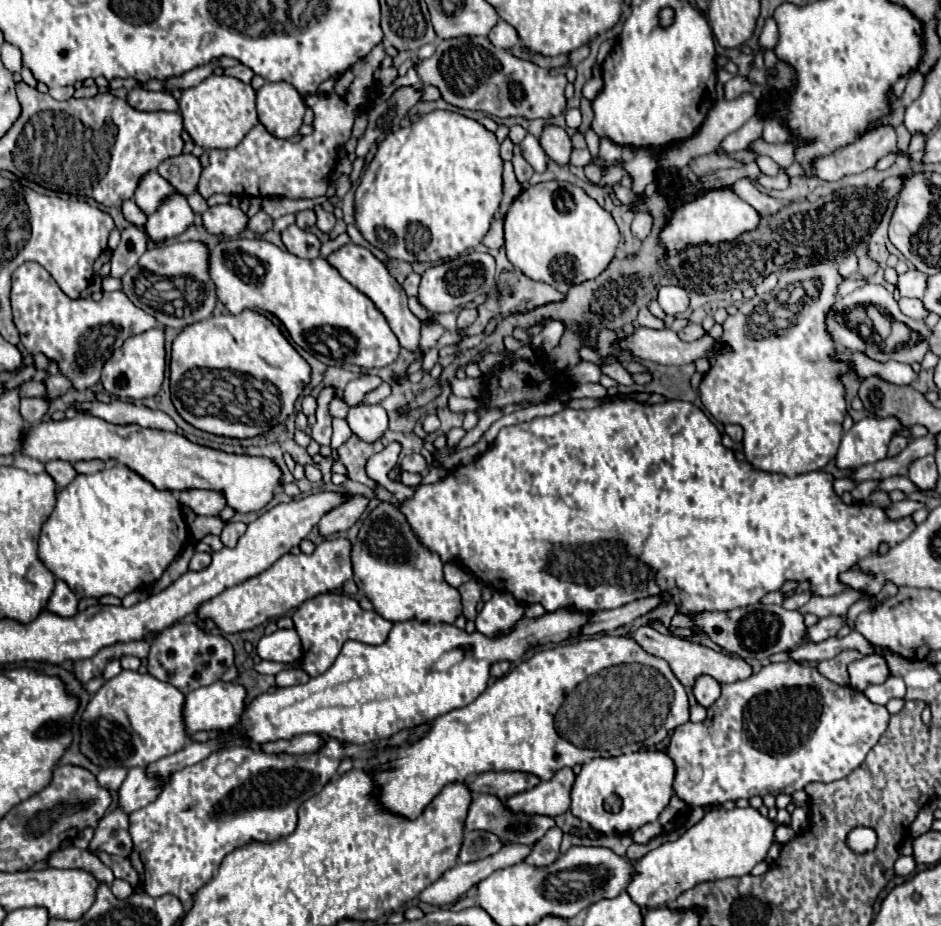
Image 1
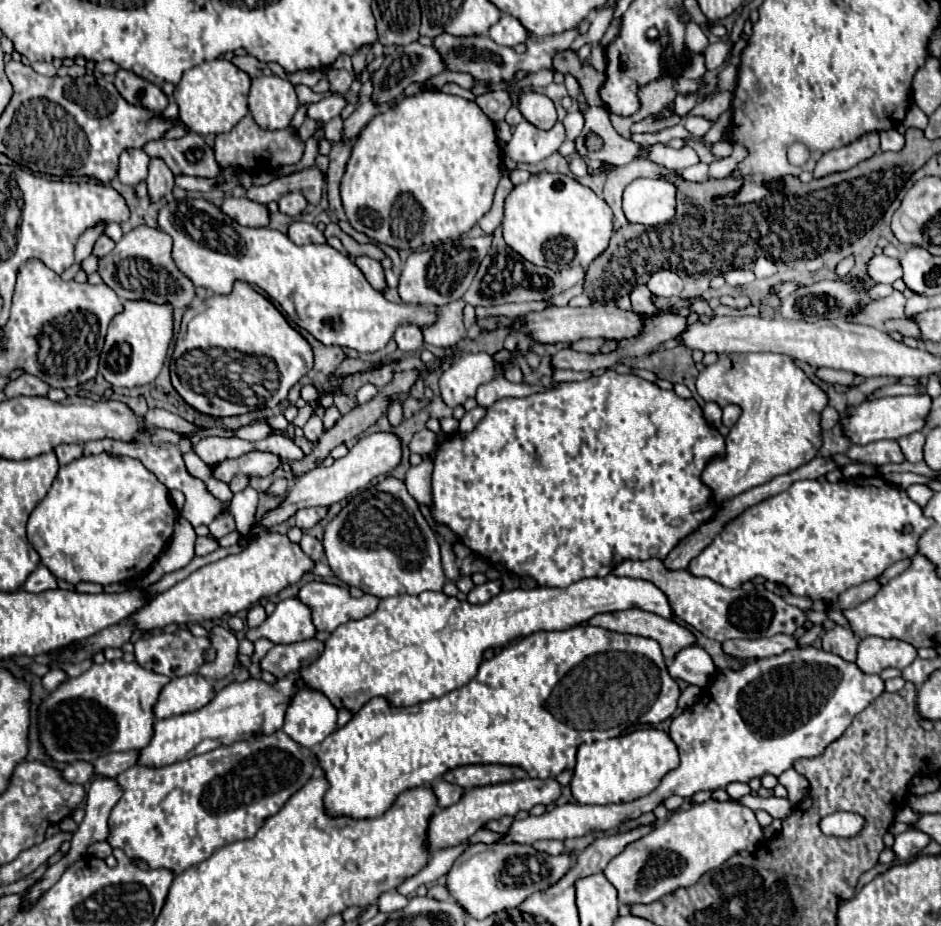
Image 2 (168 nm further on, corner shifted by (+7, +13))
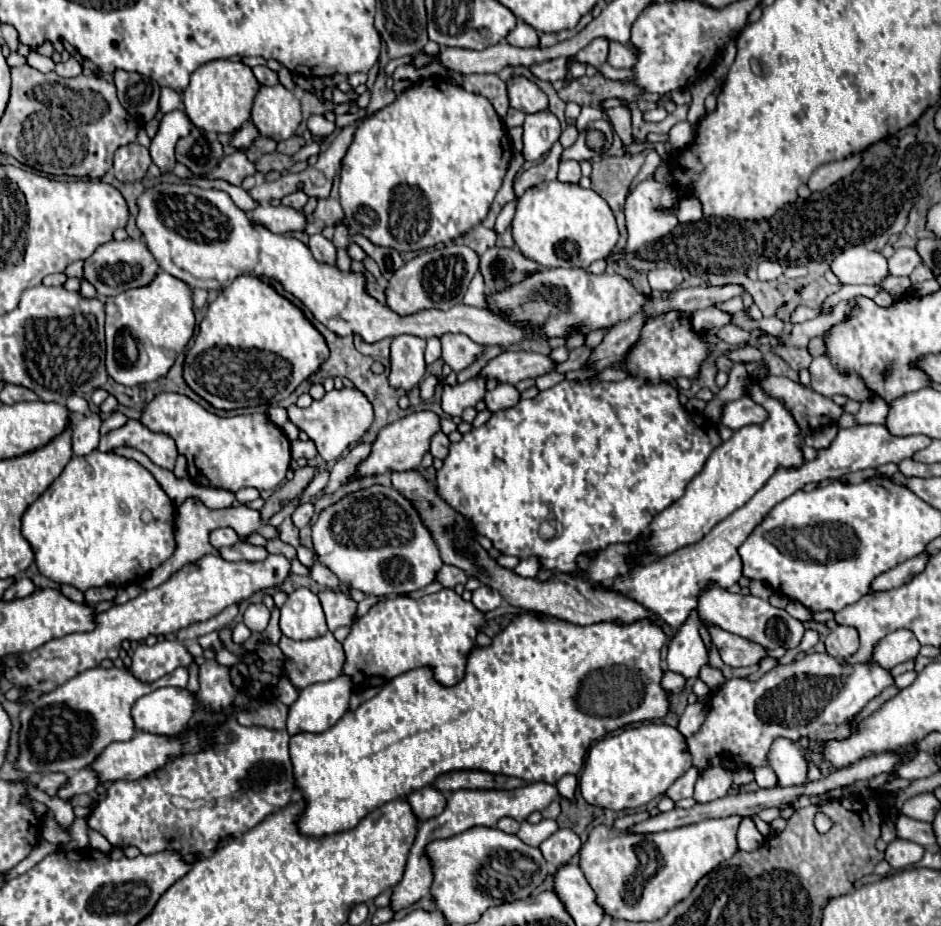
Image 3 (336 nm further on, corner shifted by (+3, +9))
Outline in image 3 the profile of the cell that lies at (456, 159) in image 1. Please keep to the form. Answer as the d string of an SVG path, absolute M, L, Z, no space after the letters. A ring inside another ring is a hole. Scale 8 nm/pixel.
M429 77L421 83L415 83L413 87L405 89L403 93L399 93L393 103L385 105L383 109L375 111L371 117L363 119L363 123L355 129L353 141L345 153L345 159L341 161L341 175L339 175L339 195L341 195L341 207L345 213L345 219L351 227L351 231L365 235L375 245L391 247L397 251L421 251L421 249L433 247L437 243L451 241L463 233L467 233L471 227L475 227L477 223L481 223L485 219L485 215L503 183L511 155L513 155L513 149L511 149L511 143L507 137L505 125L501 123L499 115L495 113L493 105L489 103L489 99L485 99L483 95L477 95L477 93L469 93L463 87L453 85L449 81Z

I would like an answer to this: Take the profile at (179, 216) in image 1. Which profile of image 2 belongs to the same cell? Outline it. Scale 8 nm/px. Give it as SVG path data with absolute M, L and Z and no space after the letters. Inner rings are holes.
M151 159L149 177L147 177L149 201L163 199L165 193L173 193L173 187L175 187L175 177L169 171L169 167L161 159Z

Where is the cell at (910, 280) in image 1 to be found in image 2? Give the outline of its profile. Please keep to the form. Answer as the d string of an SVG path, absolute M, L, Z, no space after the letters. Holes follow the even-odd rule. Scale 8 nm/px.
M875 255L869 261L869 277L877 283L893 283L901 279L901 263L899 259L887 255Z

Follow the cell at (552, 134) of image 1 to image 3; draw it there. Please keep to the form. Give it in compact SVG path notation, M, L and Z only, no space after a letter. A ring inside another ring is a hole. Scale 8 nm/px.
M511 75L507 81L507 93L511 107L523 111L523 113L537 113L547 109L547 95L529 79L521 75Z

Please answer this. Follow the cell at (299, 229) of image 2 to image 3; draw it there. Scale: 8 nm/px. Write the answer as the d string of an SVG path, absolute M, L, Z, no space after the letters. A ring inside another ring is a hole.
M313 235L313 237L309 237L309 249L311 249L313 257L315 257L319 263L335 265L337 249L335 249L335 245L333 245L329 239L325 239L323 235Z

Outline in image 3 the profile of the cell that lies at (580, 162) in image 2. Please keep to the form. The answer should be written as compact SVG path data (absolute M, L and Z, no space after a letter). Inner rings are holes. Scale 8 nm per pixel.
M563 161L563 163L559 165L557 179L559 179L559 181L565 181L565 183L579 183L579 179L581 179L579 163L577 163L577 161Z

